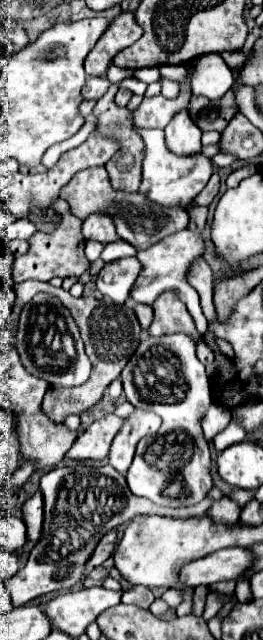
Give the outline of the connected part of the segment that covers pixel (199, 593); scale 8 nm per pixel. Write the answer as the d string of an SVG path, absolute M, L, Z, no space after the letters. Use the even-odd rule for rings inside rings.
M196 587L194 589L194 615L202 615L204 613L204 605L206 605L206 595L208 595L208 587Z

